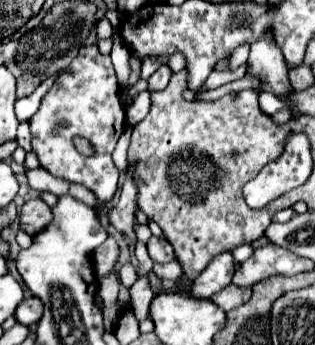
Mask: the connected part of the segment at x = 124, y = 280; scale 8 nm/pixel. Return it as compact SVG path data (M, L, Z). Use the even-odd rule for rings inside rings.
M131 263L124 264L118 271L121 284L128 289L137 279L136 268Z

